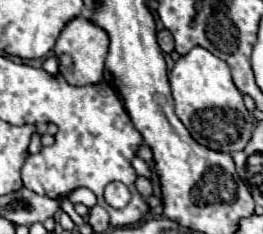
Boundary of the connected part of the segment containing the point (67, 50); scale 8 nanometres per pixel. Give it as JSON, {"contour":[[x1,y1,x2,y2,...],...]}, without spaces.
{"contour":[[75,16,67,22,67,26,61,30,57,44,55,44,55,56,59,60,59,72,75,86,87,86,97,84,103,78,105,72,105,58,107,58,109,38,95,26,95,22,89,22,89,18]]}

